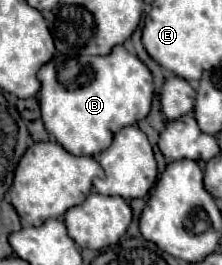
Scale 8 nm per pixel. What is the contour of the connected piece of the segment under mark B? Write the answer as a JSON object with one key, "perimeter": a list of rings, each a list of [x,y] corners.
{"perimeter":[[[115,45],[113,53],[97,57],[57,55],[39,69],[37,77],[41,81],[39,105],[45,129],[73,155],[97,157],[111,145],[117,131],[145,119],[151,109],[151,71],[123,45]]]}

